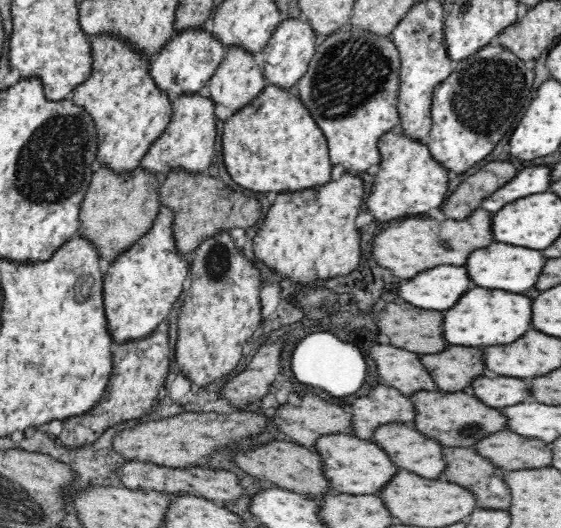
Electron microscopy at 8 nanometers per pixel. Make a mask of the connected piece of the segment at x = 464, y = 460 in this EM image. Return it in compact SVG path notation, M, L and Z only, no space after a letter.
M446 447L442 451L442 457L448 463L444 477L452 483L458 483L458 485L469 489L476 496L478 508L509 511L511 491L502 491L502 489L509 489L507 485L504 485L504 479L502 479L502 473L505 473L504 469L494 467L495 463L492 460L478 455L478 450L475 447Z

